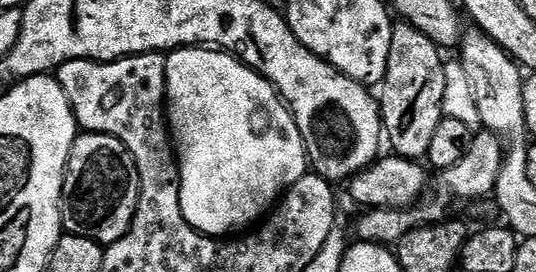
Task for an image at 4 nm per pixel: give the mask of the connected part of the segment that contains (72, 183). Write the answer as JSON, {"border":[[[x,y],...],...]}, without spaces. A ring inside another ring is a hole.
{"border":[[[76,134],[67,158],[67,173],[63,176],[63,197],[59,205],[62,230],[68,235],[89,237],[100,245],[116,243],[131,228],[138,204],[139,170],[126,145],[112,135]]]}

